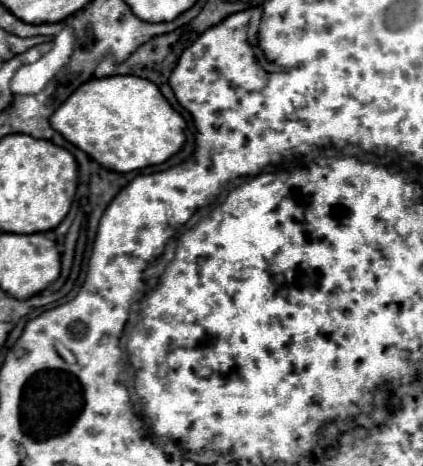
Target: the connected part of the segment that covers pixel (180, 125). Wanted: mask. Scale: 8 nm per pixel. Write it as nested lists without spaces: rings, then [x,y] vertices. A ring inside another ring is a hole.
[[[139,76],[93,78],[51,116],[51,126],[95,162],[113,172],[133,172],[163,164],[185,144],[185,120],[171,108],[159,88]]]

